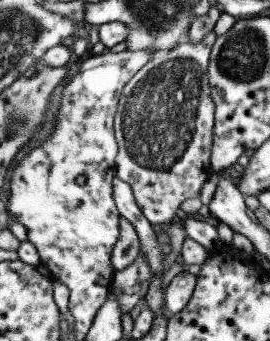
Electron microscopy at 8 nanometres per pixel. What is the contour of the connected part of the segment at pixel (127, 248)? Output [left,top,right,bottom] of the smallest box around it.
[111,217,141,270]

